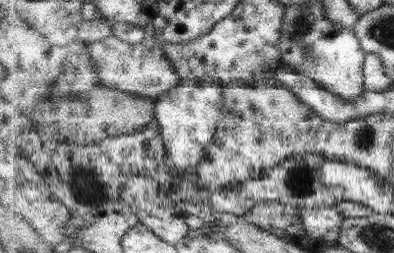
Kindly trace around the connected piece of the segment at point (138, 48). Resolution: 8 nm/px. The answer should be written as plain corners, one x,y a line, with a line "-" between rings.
111,36
101,41
88,42
94,70
100,77
99,85
121,89
140,96
158,100
167,90
179,85
177,68
160,46
155,36
146,36
141,43
127,43

